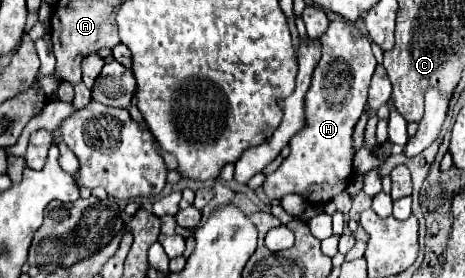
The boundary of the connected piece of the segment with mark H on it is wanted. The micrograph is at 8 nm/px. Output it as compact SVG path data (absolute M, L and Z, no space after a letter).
M330 22L320 42L322 58L306 94L306 128L292 136L290 156L264 182L264 192L272 200L296 192L312 204L324 204L346 188L352 174L352 132L368 102L368 88L378 62L370 50L370 40L350 22Z

